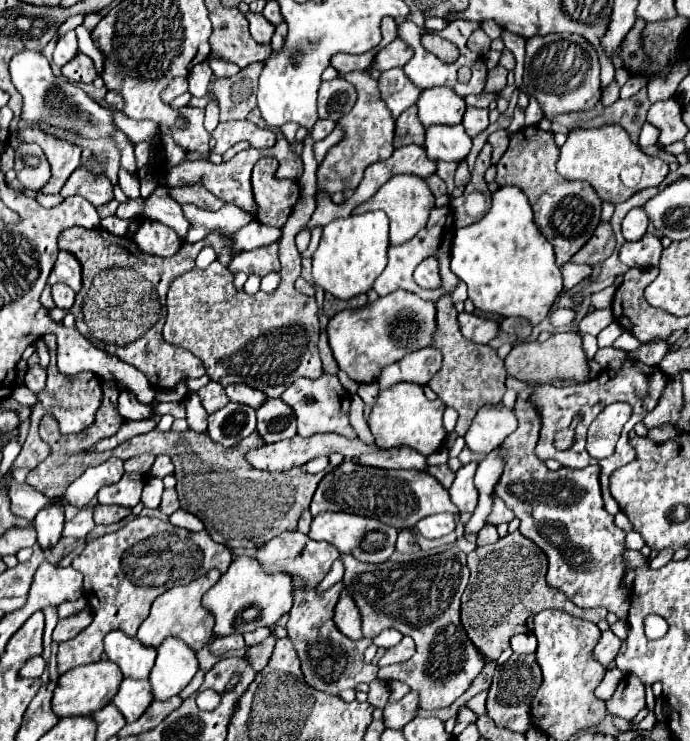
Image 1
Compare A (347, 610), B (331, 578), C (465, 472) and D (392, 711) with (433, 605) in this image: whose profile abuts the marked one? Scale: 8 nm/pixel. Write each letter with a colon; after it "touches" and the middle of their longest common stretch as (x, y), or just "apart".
A: touches (352, 598)
B: touches (343, 567)
C: apart
D: touches (417, 698)

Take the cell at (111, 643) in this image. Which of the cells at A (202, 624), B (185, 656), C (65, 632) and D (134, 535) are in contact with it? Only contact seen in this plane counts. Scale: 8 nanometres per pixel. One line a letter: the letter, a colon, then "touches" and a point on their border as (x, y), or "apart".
A: touches (143, 644)
B: touches (154, 663)
C: apart
D: touches (115, 630)

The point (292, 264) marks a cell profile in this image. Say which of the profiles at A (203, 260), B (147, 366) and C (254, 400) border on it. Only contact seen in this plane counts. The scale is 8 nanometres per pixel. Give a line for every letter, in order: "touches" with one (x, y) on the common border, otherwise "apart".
A: touches (207, 266)
B: touches (178, 345)
C: touches (250, 386)

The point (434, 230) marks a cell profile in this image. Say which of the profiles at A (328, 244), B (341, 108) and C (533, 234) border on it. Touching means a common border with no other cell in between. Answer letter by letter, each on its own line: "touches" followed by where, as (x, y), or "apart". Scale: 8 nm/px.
A: touches (384, 267)
B: apart
C: touches (450, 257)

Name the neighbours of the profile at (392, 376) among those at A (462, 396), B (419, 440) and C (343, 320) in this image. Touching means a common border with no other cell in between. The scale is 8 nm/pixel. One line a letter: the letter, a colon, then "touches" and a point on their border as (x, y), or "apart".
A: touches (441, 361)
B: touches (404, 380)
C: touches (398, 360)

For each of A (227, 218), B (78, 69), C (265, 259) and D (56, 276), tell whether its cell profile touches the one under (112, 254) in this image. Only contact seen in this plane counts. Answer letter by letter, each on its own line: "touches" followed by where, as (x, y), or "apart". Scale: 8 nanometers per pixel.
A: touches (206, 236)
B: apart
C: touches (231, 260)
D: touches (80, 266)

